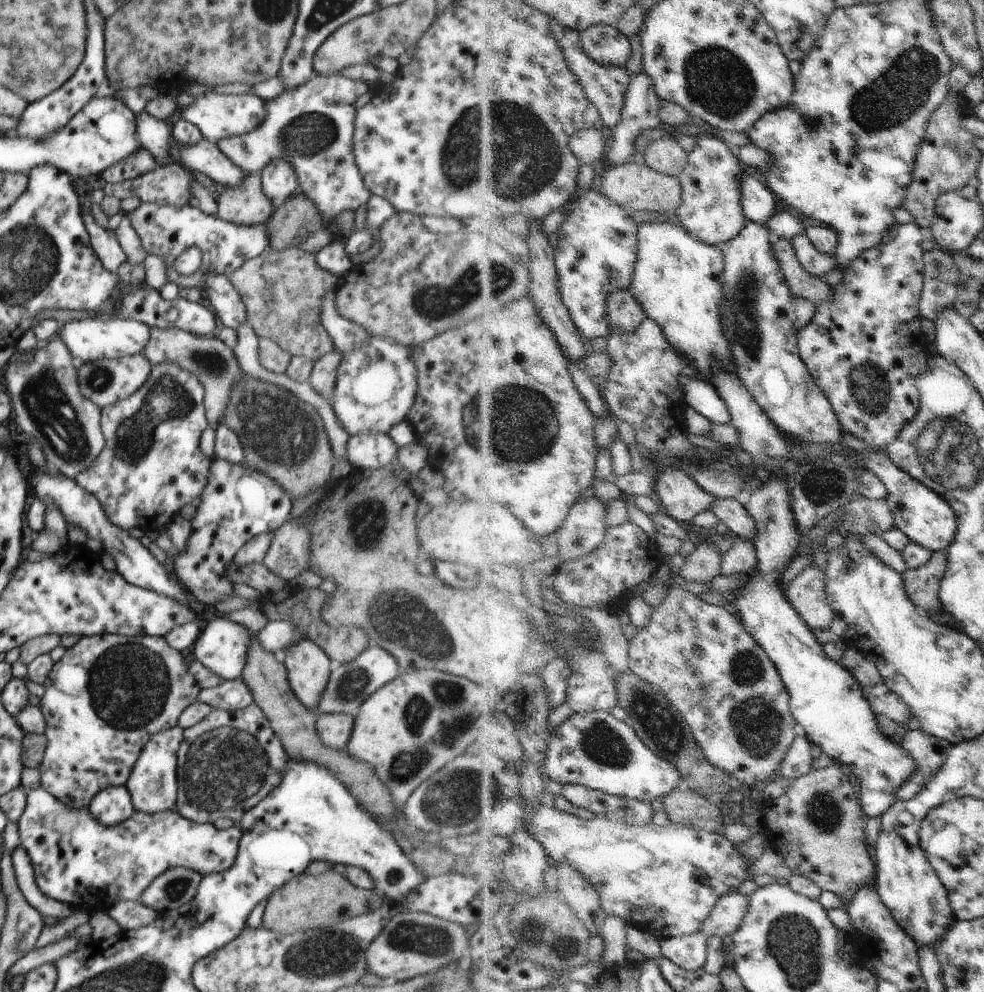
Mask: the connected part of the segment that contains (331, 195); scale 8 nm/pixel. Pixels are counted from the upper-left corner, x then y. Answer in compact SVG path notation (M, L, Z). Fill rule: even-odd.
M312 73L312 78L298 86L283 90L274 100L268 100L266 118L260 128L254 128L248 134L230 136L217 142L220 152L236 164L242 172L247 174L260 174L266 164L272 160L286 160L298 178L300 191L308 200L312 200L324 221L334 221L340 212L356 212L362 204L369 201L371 192L366 188L360 170L354 158L354 131L355 118L357 117L356 99L368 92L368 82L347 78L339 75Z

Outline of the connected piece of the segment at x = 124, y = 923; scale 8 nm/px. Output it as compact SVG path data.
M122 901L106 912L120 924L122 930L142 928L158 918L159 912L142 906L138 901Z

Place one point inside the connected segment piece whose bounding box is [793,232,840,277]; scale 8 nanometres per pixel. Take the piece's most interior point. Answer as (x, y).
(816, 262)

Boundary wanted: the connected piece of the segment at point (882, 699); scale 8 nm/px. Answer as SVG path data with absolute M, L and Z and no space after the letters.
M885 683L867 688L866 696L872 702L872 708L876 710L876 714L885 714L902 726L910 724L914 714L910 704L897 692L888 688Z

